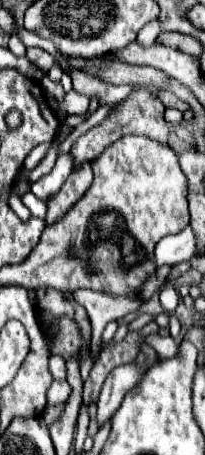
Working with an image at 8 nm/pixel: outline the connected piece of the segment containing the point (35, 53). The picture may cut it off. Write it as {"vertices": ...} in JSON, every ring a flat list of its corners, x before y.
{"vertices":[[28,47,26,57,28,57,34,65,38,65,42,71,50,71,50,69,52,69,52,65,56,65,56,63,58,63,56,55,52,55,52,53,48,53,48,51,40,49,40,47]]}

